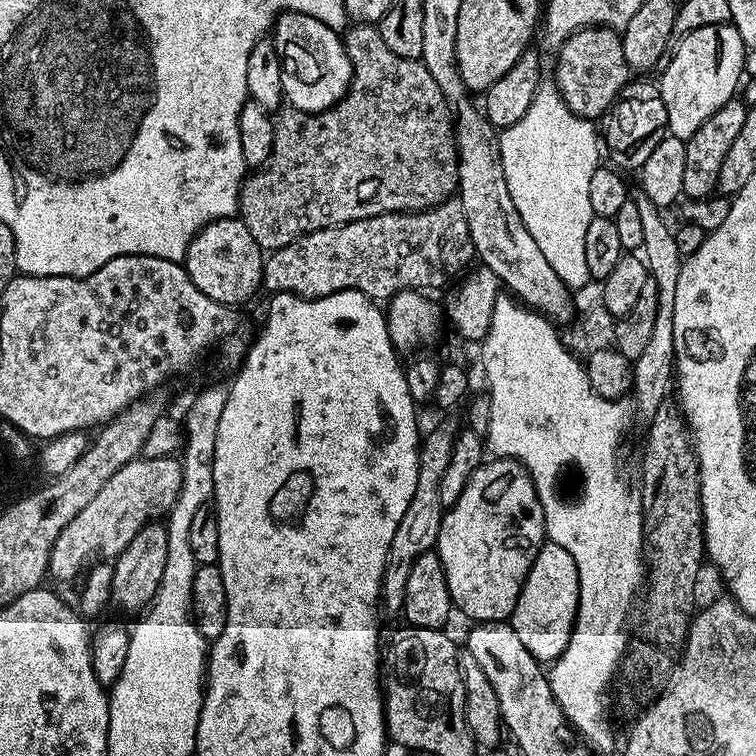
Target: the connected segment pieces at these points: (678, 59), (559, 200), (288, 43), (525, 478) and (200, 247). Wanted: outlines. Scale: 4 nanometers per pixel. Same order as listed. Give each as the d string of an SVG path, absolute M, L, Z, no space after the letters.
M730 22L718 26L702 26L679 37L675 48L671 53L672 61L670 56L663 65L664 73L658 79L658 87L666 108L667 135L687 142L694 130L698 130L698 126L702 126L702 122L714 114L714 110L726 106L726 102L737 95L745 75L746 49L744 40Z
M544 82L537 88L526 114L522 114L522 118L514 122L514 126L503 129L498 136L500 161L506 174L506 186L510 186L510 198L514 198L514 206L522 222L526 222L526 230L530 230L534 242L538 242L538 250L542 250L542 254L546 254L546 262L554 266L554 274L558 274L558 278L562 278L562 282L572 290L587 285L590 280L589 276L572 272L572 281L568 284L568 276L564 276L560 268L568 268L568 196L572 196L572 204L576 204L576 196L590 196L590 177L602 164L602 144L598 139L597 125L595 128L592 124L595 123L591 119L575 116L568 109L555 83Z
M282 12L274 25L274 43L278 58L281 60L281 90L283 99L289 105L303 112L325 112L333 108L348 92L352 81L350 58L344 49L341 33L335 32L326 22L318 22L318 18L310 18L310 14L301 12Z
M492 458L481 464L478 470L474 470L470 482L466 482L466 490L462 490L458 502L454 502L454 506L447 509L444 517L440 519L440 529L438 530L438 538L436 539L436 547L434 549L440 556L442 570L446 570L446 586L450 590L450 598L452 599L455 611L457 613L461 612L464 616L469 616L472 622L507 621L512 615L515 603L518 602L519 592L522 590L523 582L527 576L527 572L531 568L531 563L535 560L536 552L545 540L544 507L536 493L532 476L524 469L524 465L518 460L505 460L503 458Z
M239 218L215 220L203 228L199 234L188 241L188 249L182 258L186 271L190 274L190 282L206 294L206 298L214 298L214 302L222 302L233 306L241 306L257 291L261 291L264 282L265 253L254 242L250 230L246 230Z

